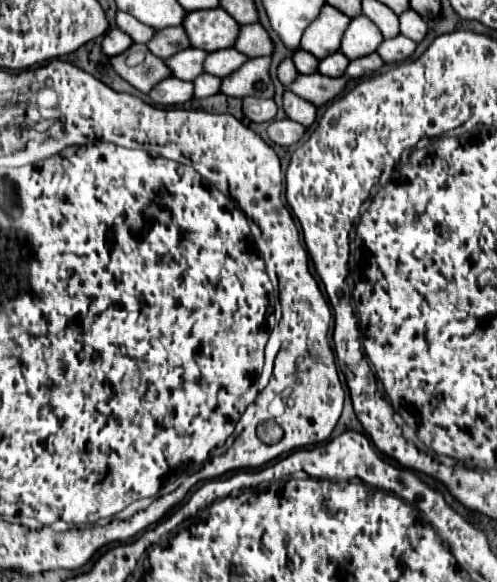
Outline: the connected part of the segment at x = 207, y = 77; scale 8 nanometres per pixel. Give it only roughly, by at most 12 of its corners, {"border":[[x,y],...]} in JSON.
{"border":[[199,74],[193,96],[207,98],[219,92],[221,78]]}

